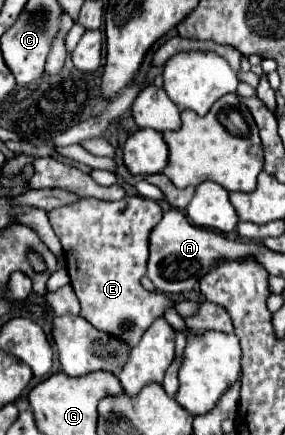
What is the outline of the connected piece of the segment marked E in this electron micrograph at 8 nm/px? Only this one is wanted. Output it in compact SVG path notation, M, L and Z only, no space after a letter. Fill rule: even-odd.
M124 196L116 202L104 202L98 198L82 198L76 204L54 208L48 212L52 230L62 242L66 268L70 274L70 282L74 286L74 292L80 300L80 316L86 318L94 328L106 330L112 336L118 336L120 340L128 342L130 346L136 346L146 332L146 328L164 314L164 310L172 304L162 292L148 292L142 288L140 280L146 274L146 262L148 262L148 238L150 230L162 220L162 206L154 200L142 198L142 196Z

